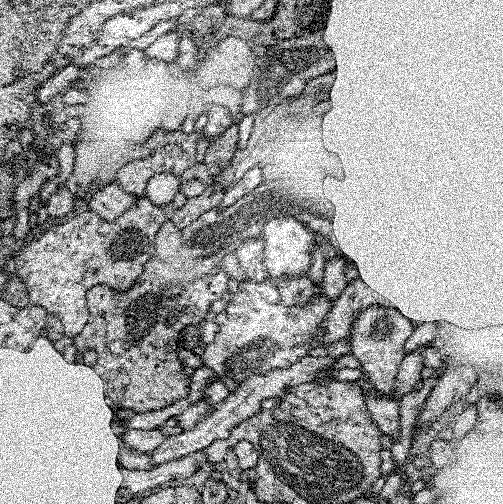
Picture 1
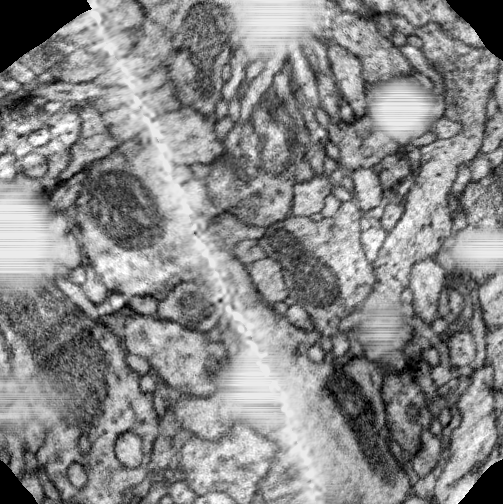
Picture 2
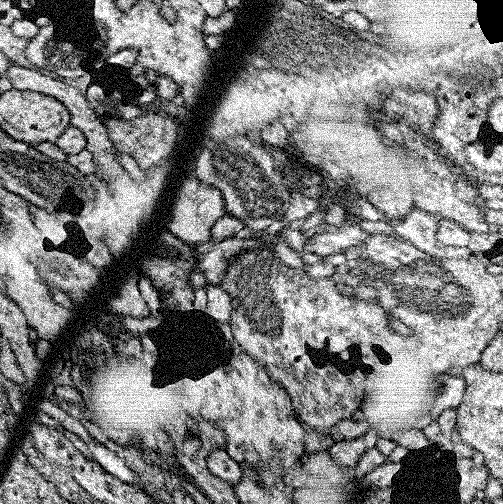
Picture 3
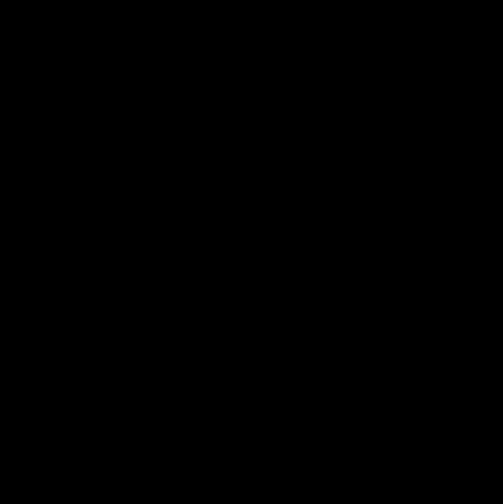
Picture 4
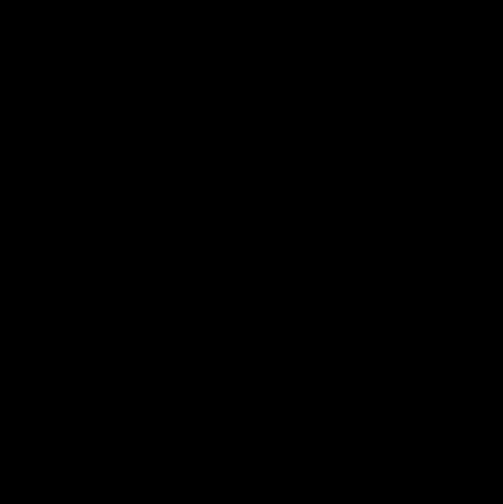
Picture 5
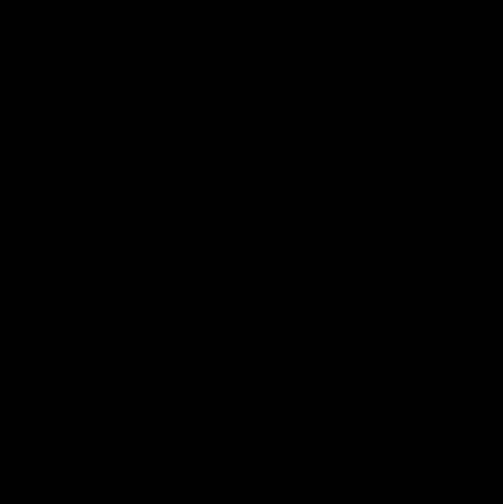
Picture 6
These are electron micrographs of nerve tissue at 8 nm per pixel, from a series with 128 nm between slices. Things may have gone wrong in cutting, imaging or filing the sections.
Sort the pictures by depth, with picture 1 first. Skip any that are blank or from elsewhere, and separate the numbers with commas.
1, 3, 2

